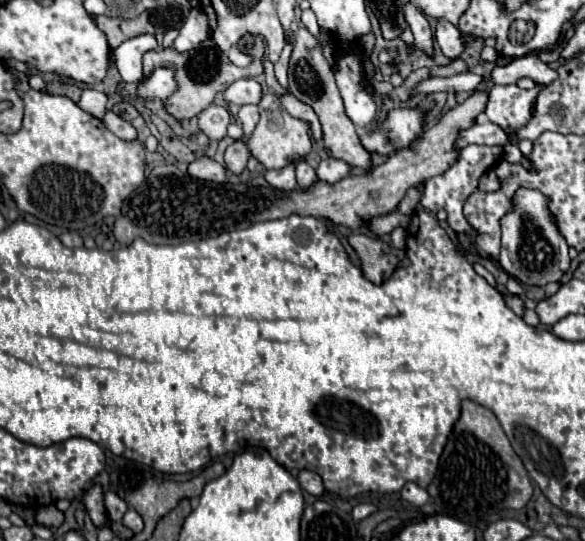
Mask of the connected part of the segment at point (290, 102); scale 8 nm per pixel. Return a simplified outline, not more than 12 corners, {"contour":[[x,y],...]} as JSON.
{"contour":[[281,95],[281,105],[289,115],[307,121],[311,135],[319,145],[321,133],[319,119],[293,95]]}

